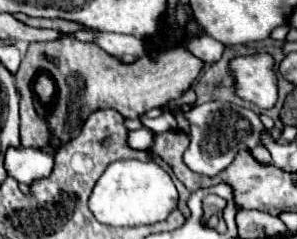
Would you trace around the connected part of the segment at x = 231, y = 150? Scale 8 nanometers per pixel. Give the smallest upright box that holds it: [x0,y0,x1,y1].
[184,101,266,177]

